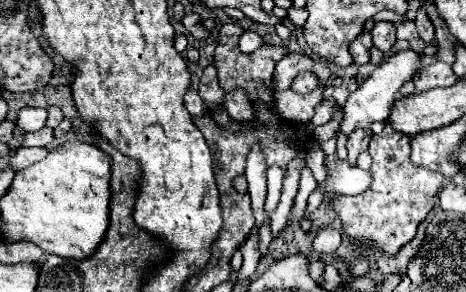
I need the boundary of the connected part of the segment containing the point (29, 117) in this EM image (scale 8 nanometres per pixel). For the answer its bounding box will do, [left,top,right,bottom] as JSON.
[16,107,46,133]

